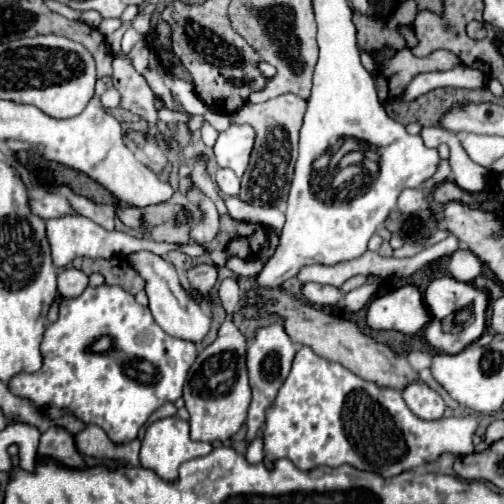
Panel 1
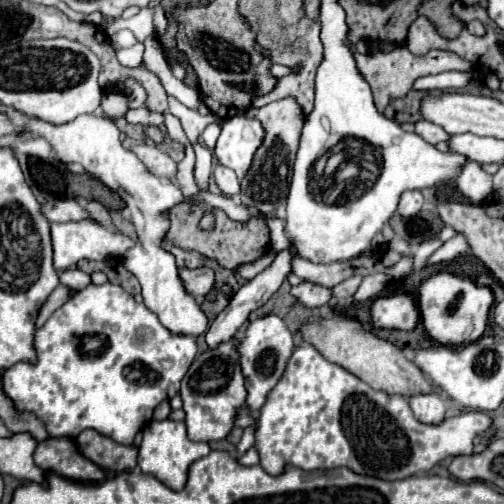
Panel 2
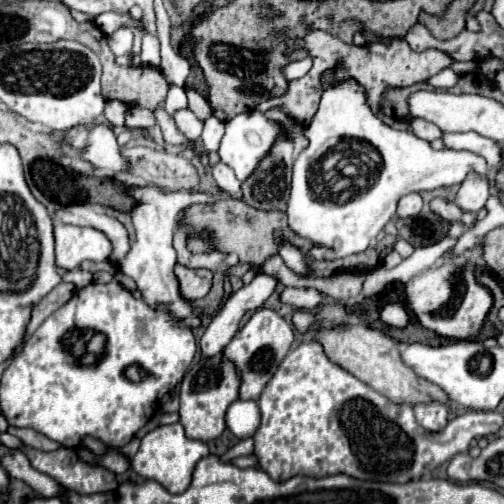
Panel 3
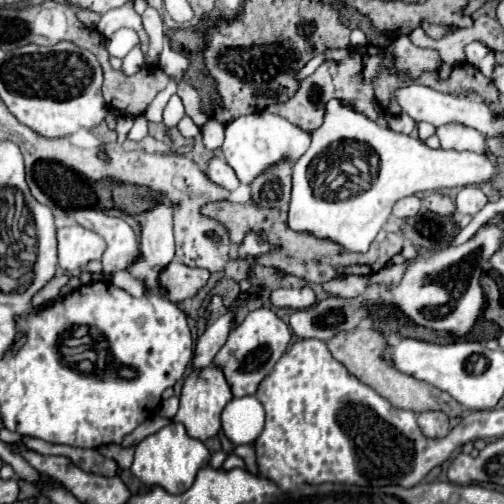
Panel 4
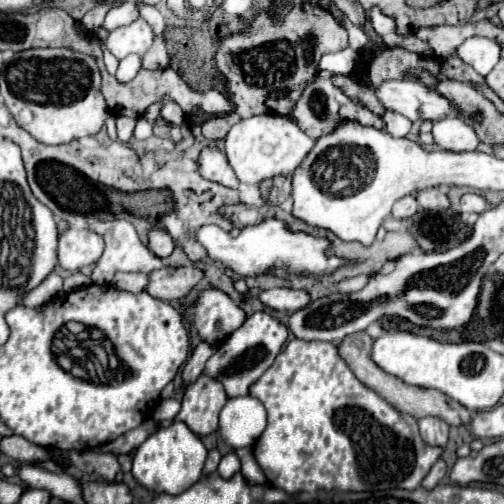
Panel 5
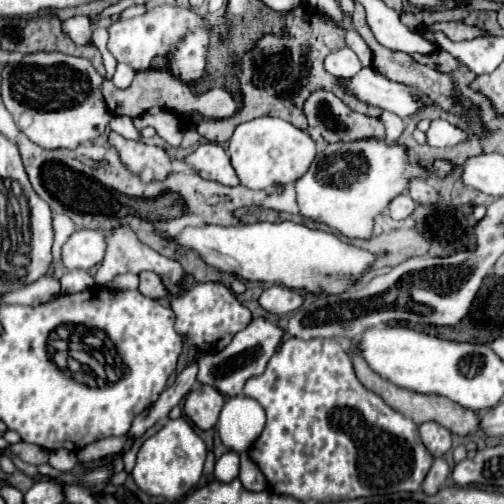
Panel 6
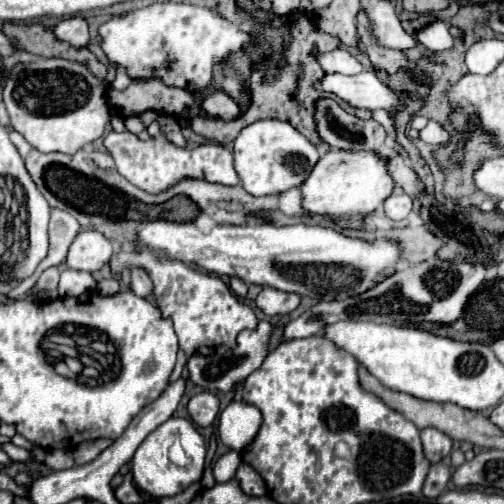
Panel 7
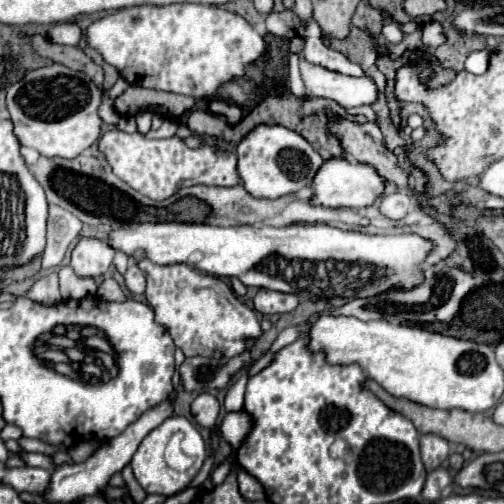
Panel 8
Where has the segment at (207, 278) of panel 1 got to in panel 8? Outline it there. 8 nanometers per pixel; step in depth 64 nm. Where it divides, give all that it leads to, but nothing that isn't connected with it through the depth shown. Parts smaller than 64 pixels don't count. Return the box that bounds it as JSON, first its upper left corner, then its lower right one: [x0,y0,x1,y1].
[126,262,146,296]

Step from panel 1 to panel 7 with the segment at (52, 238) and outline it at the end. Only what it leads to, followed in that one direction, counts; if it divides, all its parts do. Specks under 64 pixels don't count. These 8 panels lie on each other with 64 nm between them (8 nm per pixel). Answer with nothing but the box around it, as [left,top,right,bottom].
[66,232,114,272]

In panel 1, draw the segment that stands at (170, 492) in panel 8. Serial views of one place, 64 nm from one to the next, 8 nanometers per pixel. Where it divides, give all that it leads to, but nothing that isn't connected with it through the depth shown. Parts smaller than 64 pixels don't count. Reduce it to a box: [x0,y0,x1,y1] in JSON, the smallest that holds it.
[140,416,212,480]

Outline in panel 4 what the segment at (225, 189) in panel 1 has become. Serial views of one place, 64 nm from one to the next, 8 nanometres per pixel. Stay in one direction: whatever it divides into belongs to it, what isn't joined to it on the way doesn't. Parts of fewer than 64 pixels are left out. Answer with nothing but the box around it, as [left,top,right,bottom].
[206,156,240,190]

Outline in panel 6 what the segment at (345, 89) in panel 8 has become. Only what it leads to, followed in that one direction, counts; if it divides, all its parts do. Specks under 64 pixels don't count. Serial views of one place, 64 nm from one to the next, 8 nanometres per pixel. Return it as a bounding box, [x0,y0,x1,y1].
[340,68,434,118]

